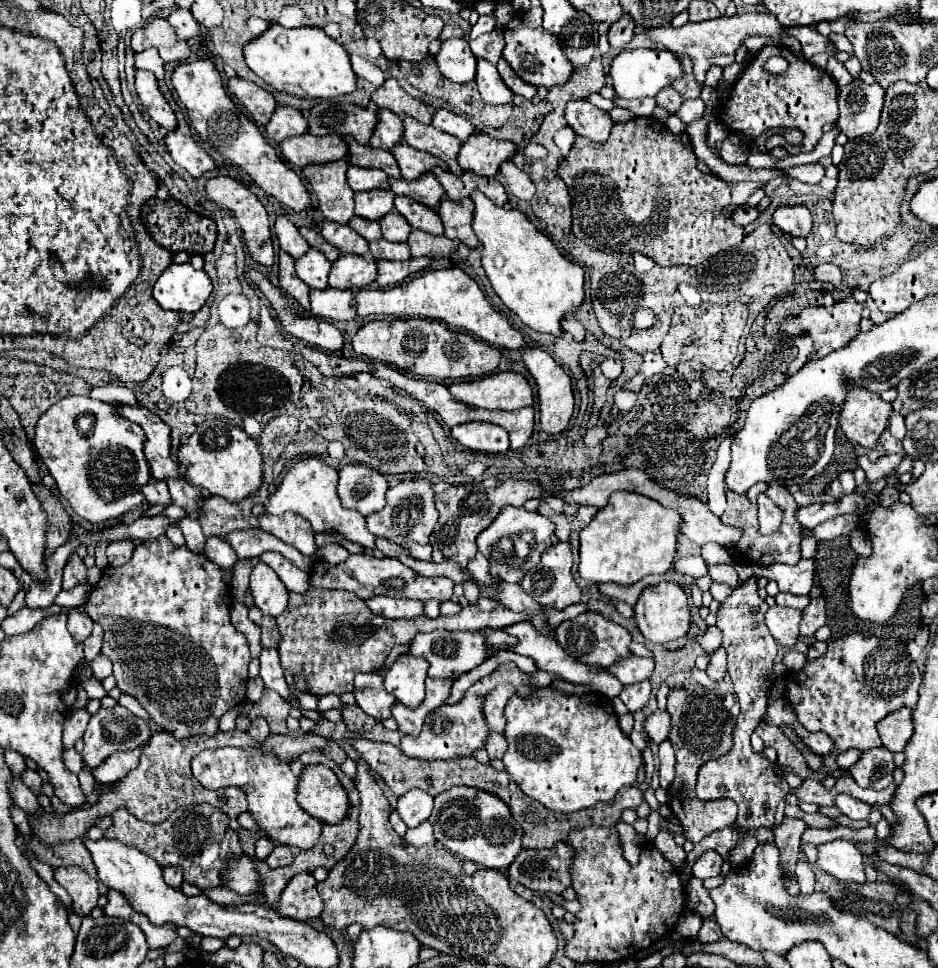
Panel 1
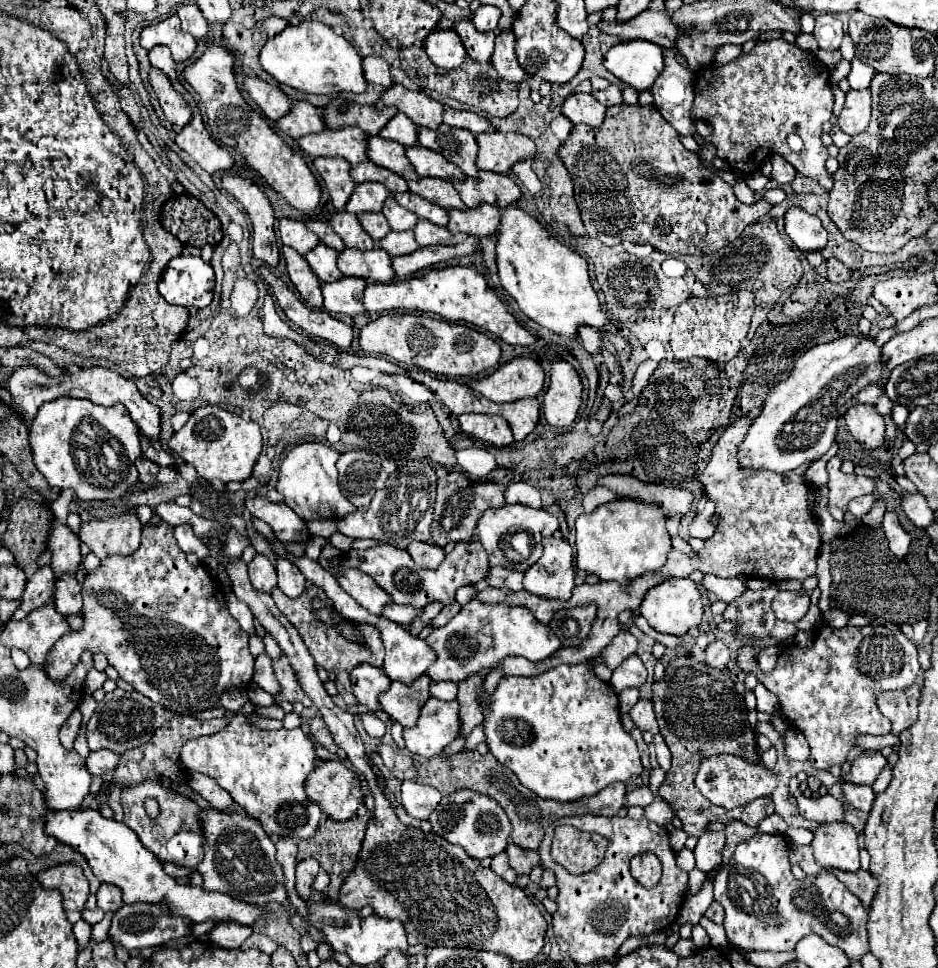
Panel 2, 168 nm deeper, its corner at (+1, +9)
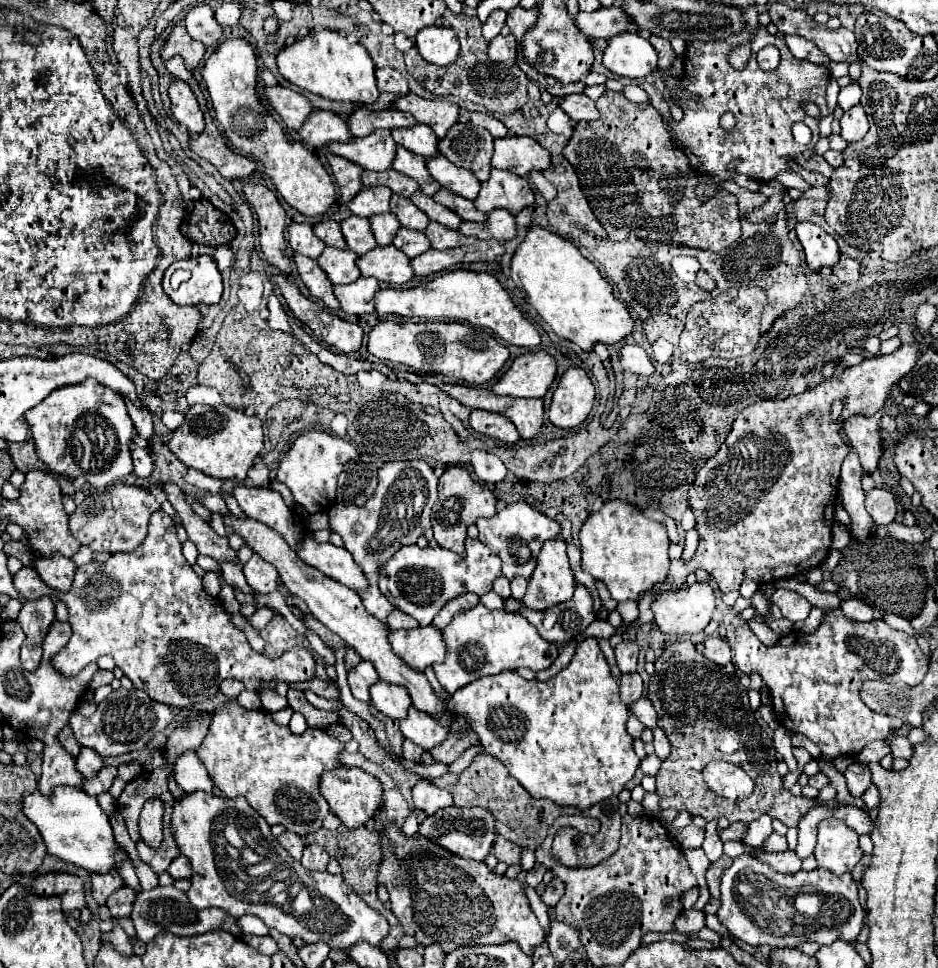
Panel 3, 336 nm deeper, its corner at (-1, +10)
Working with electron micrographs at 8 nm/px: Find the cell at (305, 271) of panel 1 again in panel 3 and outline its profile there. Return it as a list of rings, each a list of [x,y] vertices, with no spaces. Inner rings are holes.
[[[325,248],[323,254],[317,258],[317,262],[333,284],[351,284],[361,276],[361,272],[355,264],[357,258],[359,256],[347,248],[345,250]]]

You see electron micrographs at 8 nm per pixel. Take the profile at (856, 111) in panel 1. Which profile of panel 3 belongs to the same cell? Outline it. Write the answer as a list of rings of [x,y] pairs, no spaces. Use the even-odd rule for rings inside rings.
[[[853,106],[851,110],[843,112],[841,116],[841,136],[847,144],[859,142],[867,130],[869,130],[869,122],[867,122],[867,114],[863,112],[863,106]]]

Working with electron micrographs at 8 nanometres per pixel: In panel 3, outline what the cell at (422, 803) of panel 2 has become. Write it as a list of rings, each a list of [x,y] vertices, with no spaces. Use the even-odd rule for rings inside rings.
[[[421,780],[413,788],[413,804],[417,810],[423,810],[427,814],[435,814],[441,808],[453,806],[453,796],[447,790],[437,788],[433,782]]]

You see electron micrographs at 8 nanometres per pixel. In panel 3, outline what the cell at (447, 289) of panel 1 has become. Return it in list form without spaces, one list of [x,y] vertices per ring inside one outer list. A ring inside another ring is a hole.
[[[453,270],[453,272],[445,272],[443,276],[427,284],[419,284],[417,288],[379,290],[375,298],[377,298],[375,310],[379,314],[395,314],[395,316],[427,318],[427,320],[461,320],[473,326],[489,328],[497,336],[501,336],[507,344],[513,344],[513,346],[535,350],[541,344],[541,336],[535,330],[535,326],[511,302],[509,294],[497,282],[497,278],[485,272]]]

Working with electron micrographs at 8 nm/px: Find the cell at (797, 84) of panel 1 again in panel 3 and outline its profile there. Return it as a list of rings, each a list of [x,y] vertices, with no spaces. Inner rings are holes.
[[[753,7],[743,9],[745,16],[745,30],[739,32],[739,34],[733,34],[725,40],[711,40],[711,42],[687,42],[687,48],[685,48],[685,58],[683,58],[683,64],[685,64],[685,74],[681,76],[681,82],[679,86],[687,92],[695,92],[701,96],[701,102],[679,102],[681,108],[683,108],[683,120],[675,122],[673,118],[669,118],[669,134],[671,134],[671,140],[675,146],[683,146],[687,150],[691,150],[691,154],[697,158],[701,170],[699,170],[699,184],[697,184],[697,196],[699,200],[707,200],[711,196],[715,196],[719,192],[719,186],[727,180],[731,180],[731,176],[727,176],[727,164],[735,158],[735,156],[741,156],[741,166],[737,166],[737,172],[739,174],[747,174],[749,178],[755,178],[757,182],[769,182],[773,180],[775,176],[779,176],[781,172],[785,170],[791,170],[789,166],[789,160],[793,160],[795,164],[799,164],[803,170],[813,170],[813,172],[821,172],[825,176],[831,176],[833,168],[825,162],[825,158],[809,158],[805,156],[807,150],[811,150],[817,140],[819,140],[819,120],[823,116],[827,116],[827,102],[825,102],[825,88],[827,88],[827,82],[829,82],[829,70],[825,66],[819,66],[819,64],[811,64],[811,62],[803,62],[803,60],[797,60],[789,50],[784,39],[777,36],[769,35],[766,27],[760,27],[758,15],[759,13]],[[750,41],[752,44],[753,56],[751,56],[751,62],[747,66],[747,70],[735,70],[731,68],[731,64],[727,62],[729,58],[729,50],[737,44],[745,44]],[[772,44],[775,45],[781,54],[781,61],[779,66],[773,70],[773,72],[763,72],[759,68],[759,64],[756,60],[756,55],[763,47]],[[803,102],[813,102],[819,106],[821,114],[819,118],[813,118],[809,116],[801,104]],[[725,112],[731,112],[737,120],[735,128],[733,130],[723,130],[719,120]],[[795,122],[803,122],[811,128],[813,136],[811,136],[811,142],[805,146],[805,144],[797,144],[793,134],[791,134],[791,126]]]

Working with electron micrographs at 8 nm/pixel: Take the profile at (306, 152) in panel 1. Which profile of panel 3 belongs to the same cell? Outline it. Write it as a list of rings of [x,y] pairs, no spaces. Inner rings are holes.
[[[389,130],[373,132],[365,138],[353,138],[351,144],[329,144],[329,150],[337,156],[343,156],[365,170],[385,172],[395,160],[397,144]]]

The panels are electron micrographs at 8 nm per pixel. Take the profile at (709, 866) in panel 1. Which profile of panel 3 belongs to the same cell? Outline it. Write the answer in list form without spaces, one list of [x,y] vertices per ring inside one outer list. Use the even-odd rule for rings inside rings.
[[[717,820],[707,822],[705,826],[705,840],[703,840],[703,852],[707,854],[707,858],[711,862],[719,860],[723,854],[723,842],[719,838],[719,828],[717,828]]]

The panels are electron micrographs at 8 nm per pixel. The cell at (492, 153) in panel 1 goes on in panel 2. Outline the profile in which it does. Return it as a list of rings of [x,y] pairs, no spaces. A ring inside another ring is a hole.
[[[485,131],[477,135],[477,145],[477,167],[495,173],[507,173],[515,161],[535,155],[535,143],[519,133]]]

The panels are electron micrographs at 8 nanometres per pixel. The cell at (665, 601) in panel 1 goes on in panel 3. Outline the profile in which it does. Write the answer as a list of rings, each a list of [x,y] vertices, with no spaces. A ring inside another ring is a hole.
[[[695,582],[673,592],[663,592],[651,604],[655,624],[665,634],[697,634],[711,622],[715,594],[709,582]]]

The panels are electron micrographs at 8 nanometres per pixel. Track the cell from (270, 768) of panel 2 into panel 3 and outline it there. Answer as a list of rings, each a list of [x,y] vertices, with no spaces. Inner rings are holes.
[[[227,700],[217,708],[209,734],[203,744],[197,748],[199,758],[203,760],[213,784],[227,796],[243,796],[251,808],[255,808],[271,826],[283,824],[289,832],[305,836],[321,828],[323,818],[329,814],[329,804],[319,792],[319,780],[325,770],[333,770],[339,764],[339,752],[345,750],[345,744],[329,736],[323,728],[307,728],[303,734],[293,734],[289,726],[279,726],[273,722],[271,712],[265,708],[247,710],[237,700]]]

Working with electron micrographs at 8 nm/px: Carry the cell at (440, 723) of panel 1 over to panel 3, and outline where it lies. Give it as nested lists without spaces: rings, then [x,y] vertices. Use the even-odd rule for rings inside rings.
[[[411,708],[407,718],[401,720],[401,732],[407,740],[423,746],[425,750],[431,750],[435,744],[441,744],[447,738],[447,730],[439,724],[439,720],[425,716],[425,712],[417,712],[417,708]]]

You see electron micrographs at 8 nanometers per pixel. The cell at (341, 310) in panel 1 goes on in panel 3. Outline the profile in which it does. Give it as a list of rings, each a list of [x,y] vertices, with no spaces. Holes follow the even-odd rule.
[[[359,278],[357,282],[335,286],[335,296],[341,302],[341,310],[347,314],[367,314],[375,310],[375,292],[379,282],[375,278]]]

